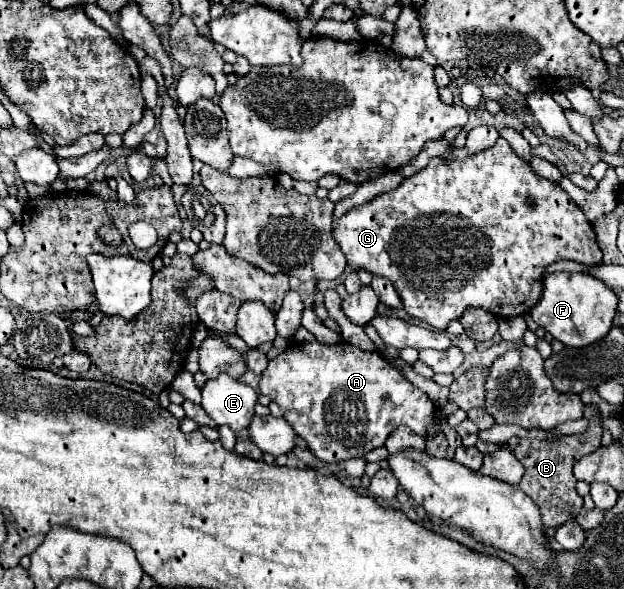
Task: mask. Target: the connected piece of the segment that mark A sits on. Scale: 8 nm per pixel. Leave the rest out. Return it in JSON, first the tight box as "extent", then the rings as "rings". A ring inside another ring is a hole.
{"extent":[260,341,436,463],"rings":[[[310,341],[304,343],[304,347],[296,345],[292,349],[286,349],[282,355],[268,361],[268,367],[260,377],[260,393],[268,395],[282,407],[284,419],[292,423],[294,431],[308,443],[308,449],[326,463],[364,457],[368,451],[384,445],[386,437],[398,425],[408,425],[412,431],[426,435],[426,427],[434,419],[436,411],[428,395],[412,385],[404,377],[404,373],[390,365],[384,357],[380,357],[376,351],[362,351],[344,341],[336,345]]]}

